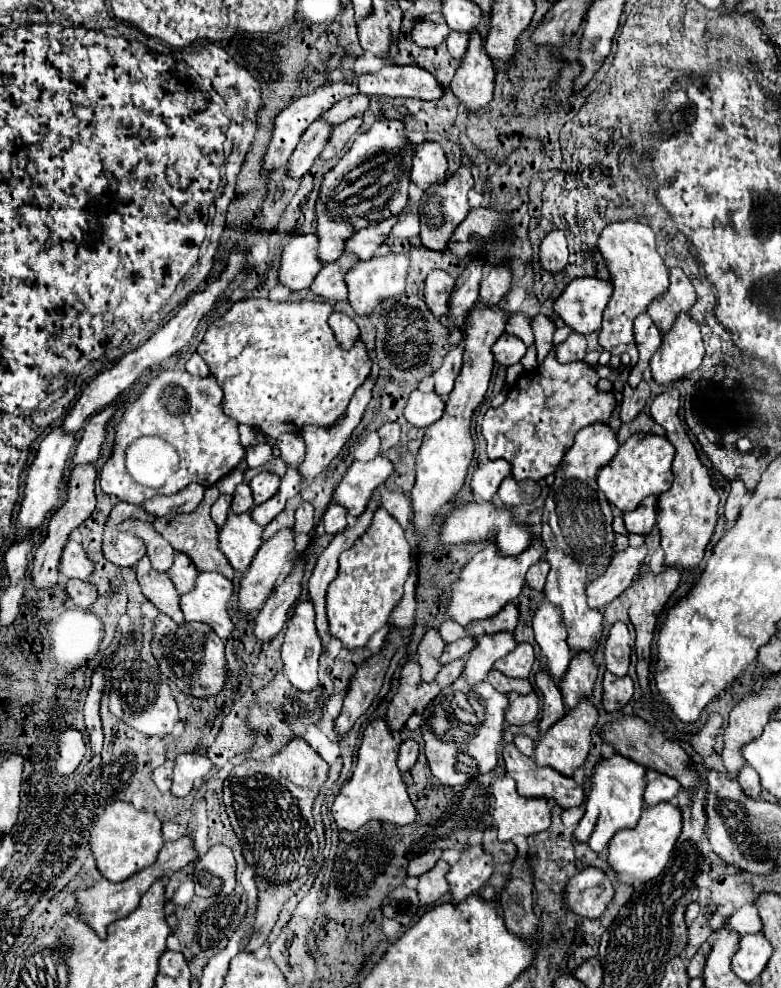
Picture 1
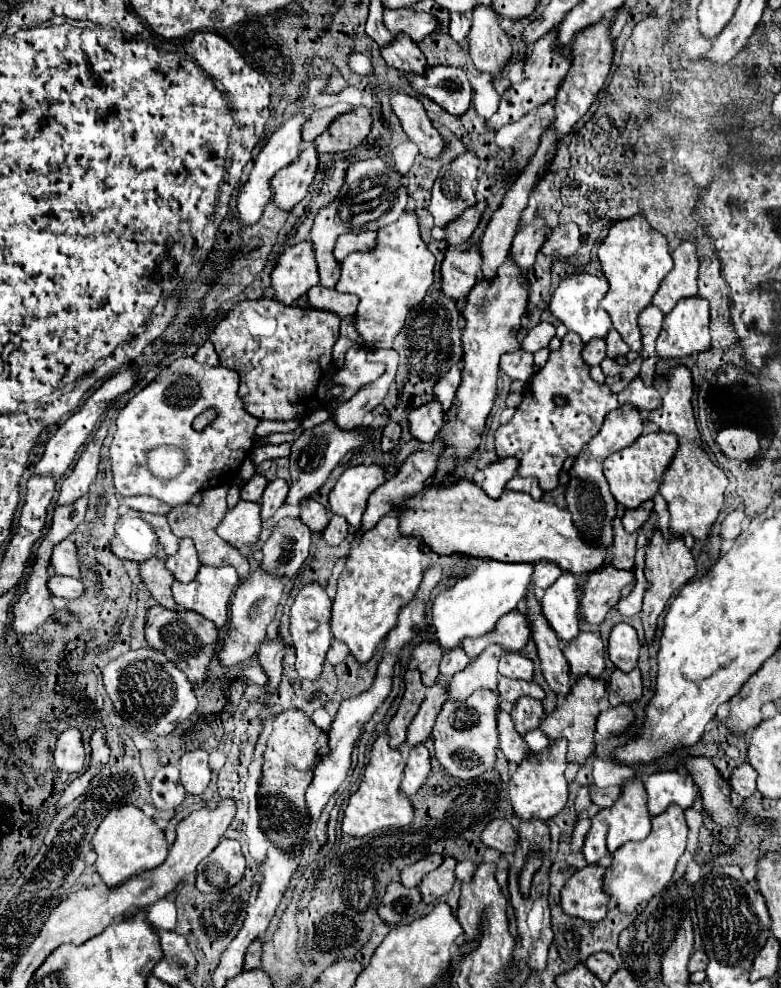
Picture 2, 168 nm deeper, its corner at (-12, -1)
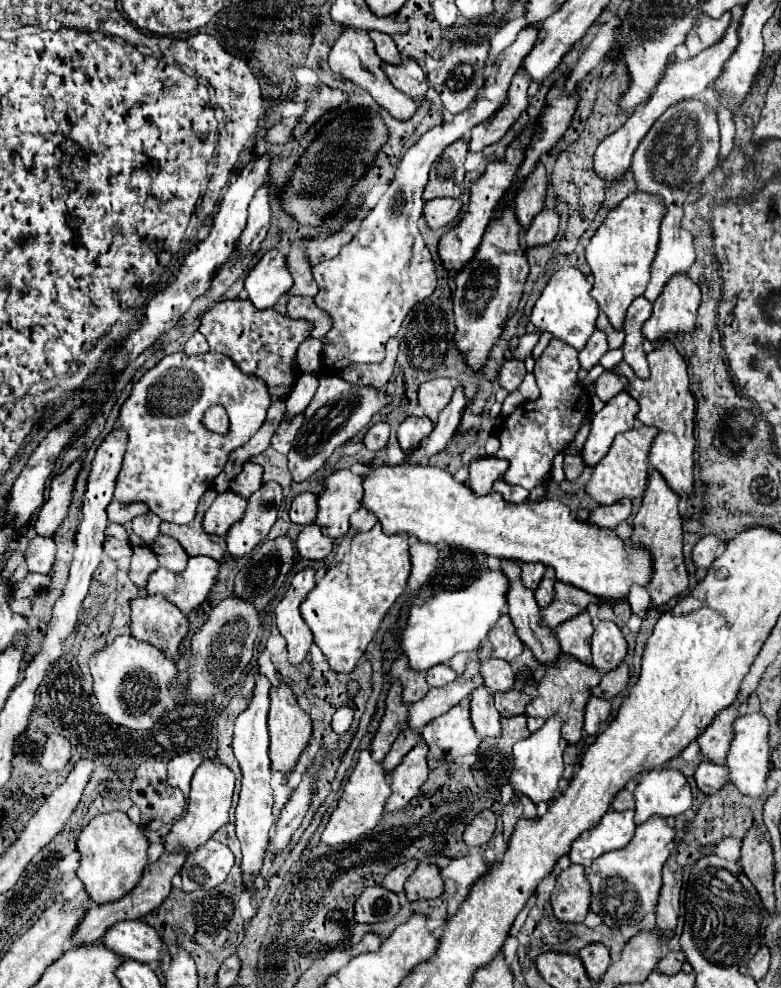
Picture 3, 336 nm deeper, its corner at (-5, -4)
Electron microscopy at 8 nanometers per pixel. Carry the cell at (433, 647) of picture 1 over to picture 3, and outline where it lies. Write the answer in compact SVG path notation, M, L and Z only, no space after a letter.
M400 656L398 660L394 660L392 676L398 678L404 686L404 692L402 692L404 704L412 704L412 702L422 700L426 696L426 692L430 690L428 682L426 682L426 676L422 672L412 672L412 668L408 668L408 658L406 656Z

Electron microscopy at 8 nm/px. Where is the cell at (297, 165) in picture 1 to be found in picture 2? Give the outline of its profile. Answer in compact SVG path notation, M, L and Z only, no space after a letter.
M311 145L299 155L297 161L275 173L275 177L271 179L271 199L279 209L291 211L307 195L307 189L317 171L317 163L317 149L315 145Z

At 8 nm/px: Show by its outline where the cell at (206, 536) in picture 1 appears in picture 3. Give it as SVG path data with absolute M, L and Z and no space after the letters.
M214 488L204 492L204 496L200 498L200 504L198 504L198 512L190 524L176 526L176 524L162 522L160 534L172 536L174 540L178 540L182 544L182 548L188 552L188 556L210 556L220 562L226 554L226 540L220 536L210 536L202 530L204 512L208 510L208 506L212 506L216 496L218 494Z

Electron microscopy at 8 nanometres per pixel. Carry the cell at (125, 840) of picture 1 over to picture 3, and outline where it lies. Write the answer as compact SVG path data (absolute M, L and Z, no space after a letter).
M118 810L92 818L88 826L82 830L76 844L78 852L82 854L78 876L96 904L114 902L120 900L124 894L128 894L130 888L136 886L144 866L148 864L148 846L150 846L148 838L144 836L142 828L128 818L128 814Z

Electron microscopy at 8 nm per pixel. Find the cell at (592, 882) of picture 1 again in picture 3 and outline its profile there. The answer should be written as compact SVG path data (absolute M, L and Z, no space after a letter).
M572 864L556 878L552 892L552 910L560 922L584 922L590 912L590 884L586 870L580 864Z

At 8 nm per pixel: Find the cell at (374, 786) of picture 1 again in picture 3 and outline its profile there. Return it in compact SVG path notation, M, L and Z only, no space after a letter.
M370 748L360 750L358 764L352 770L352 774L344 786L342 798L322 832L322 842L336 846L342 842L350 842L350 840L362 836L364 832L372 830L384 816L384 804L386 804L388 796L390 796L390 782L388 782L388 772L384 772L382 762L372 760Z

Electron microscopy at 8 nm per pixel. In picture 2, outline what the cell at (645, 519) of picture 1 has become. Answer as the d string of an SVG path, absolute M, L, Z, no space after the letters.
M643 501L643 505L639 505L637 509L627 509L625 515L621 517L621 523L625 527L627 533L635 533L643 527L643 523L649 519L653 509L653 501Z

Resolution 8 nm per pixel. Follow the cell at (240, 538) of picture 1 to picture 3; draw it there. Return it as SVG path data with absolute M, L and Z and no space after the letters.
M230 490L224 494L218 494L214 504L206 510L204 530L208 534L226 536L228 528L236 524L236 520L244 518L244 506L246 506L246 500L242 496L236 496Z

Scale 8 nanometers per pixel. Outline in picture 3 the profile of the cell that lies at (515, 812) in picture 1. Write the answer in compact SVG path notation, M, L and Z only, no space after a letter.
M552 716L546 720L546 724L526 740L520 740L514 744L514 768L510 774L510 784L514 794L528 796L534 804L550 802L558 794L558 782L564 772L562 764L562 752L566 744L560 738L560 718Z

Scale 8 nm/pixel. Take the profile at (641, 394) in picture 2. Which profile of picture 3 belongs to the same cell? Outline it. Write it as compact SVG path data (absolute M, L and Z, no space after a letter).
M604 372L598 380L596 380L596 396L602 402L610 402L616 394L624 392L628 388L628 380L624 376L612 374L612 372Z

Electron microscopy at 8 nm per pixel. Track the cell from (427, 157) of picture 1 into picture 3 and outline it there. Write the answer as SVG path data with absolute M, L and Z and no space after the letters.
M346 28L340 38L336 40L336 44L332 46L330 50L330 68L338 74L342 74L346 80L354 82L356 86L362 86L364 90L368 90L372 94L372 98L382 106L386 108L396 120L410 120L418 106L414 100L408 100L408 96L404 96L404 92L400 92L398 88L392 86L392 82L388 80L388 76L384 76L384 70L382 70L382 60L376 56L376 50L372 46L372 40L364 34L364 32L356 32L354 28Z

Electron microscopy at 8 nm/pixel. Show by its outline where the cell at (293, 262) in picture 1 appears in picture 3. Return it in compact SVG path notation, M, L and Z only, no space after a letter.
M268 250L250 270L246 290L250 294L250 302L258 310L276 306L280 296L288 294L288 288L292 288L292 274L288 272L284 260L286 256L278 250Z

